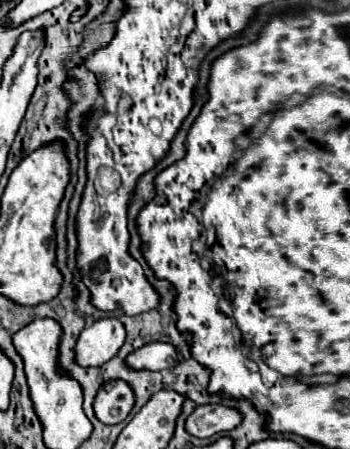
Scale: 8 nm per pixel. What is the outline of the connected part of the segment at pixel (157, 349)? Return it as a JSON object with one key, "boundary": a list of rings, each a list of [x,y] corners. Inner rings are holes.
{"boundary":[[[152,343],[132,351],[124,365],[132,371],[164,371],[176,367],[176,349],[168,343]]]}

